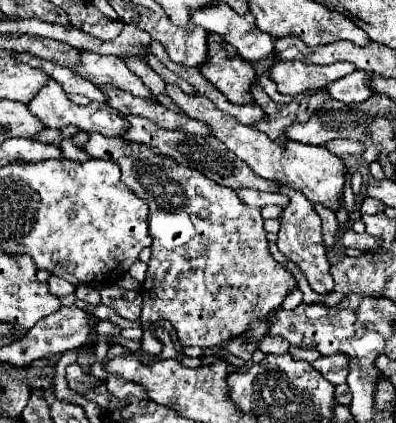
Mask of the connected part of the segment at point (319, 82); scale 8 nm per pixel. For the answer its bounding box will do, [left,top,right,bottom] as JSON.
[271,60,355,96]

